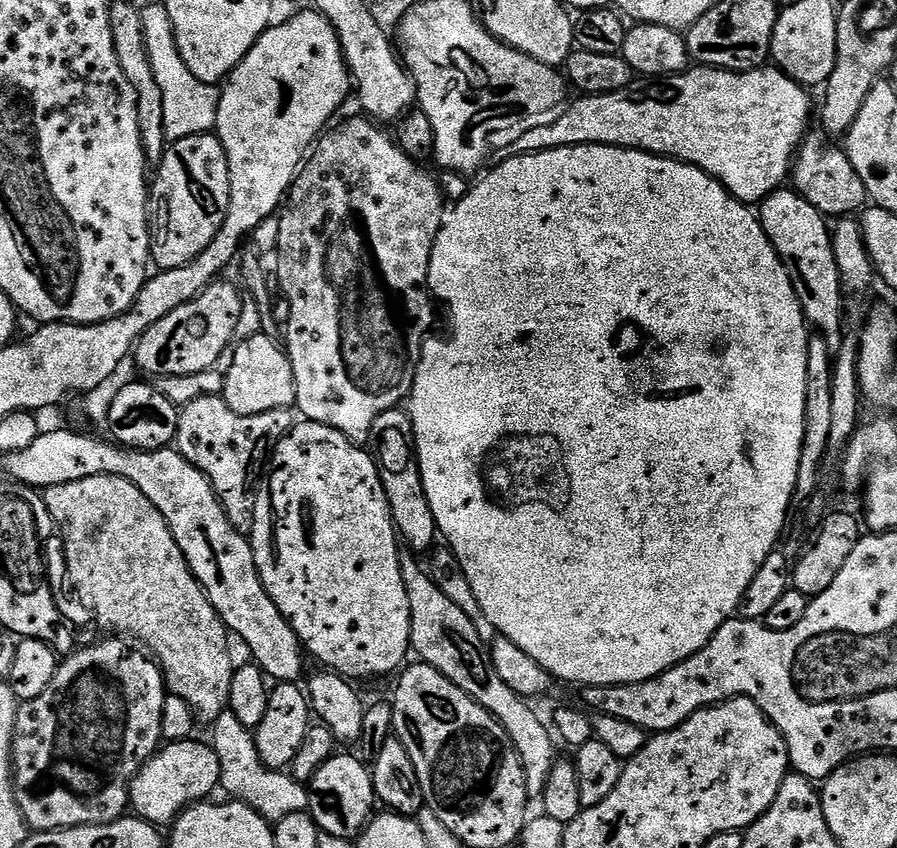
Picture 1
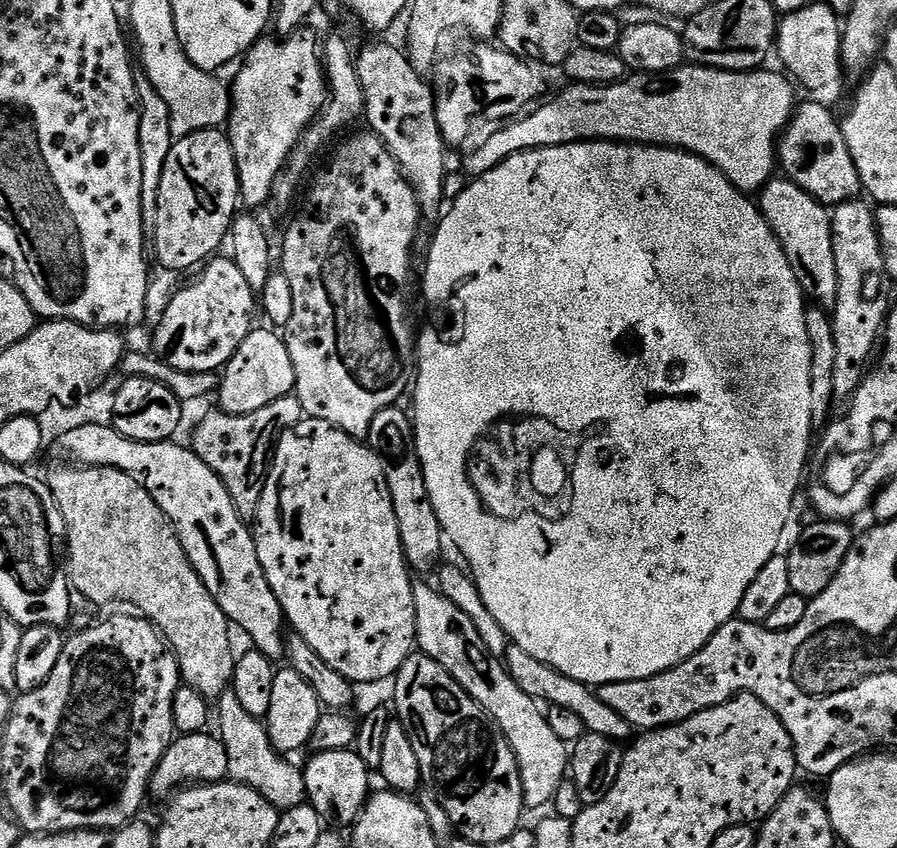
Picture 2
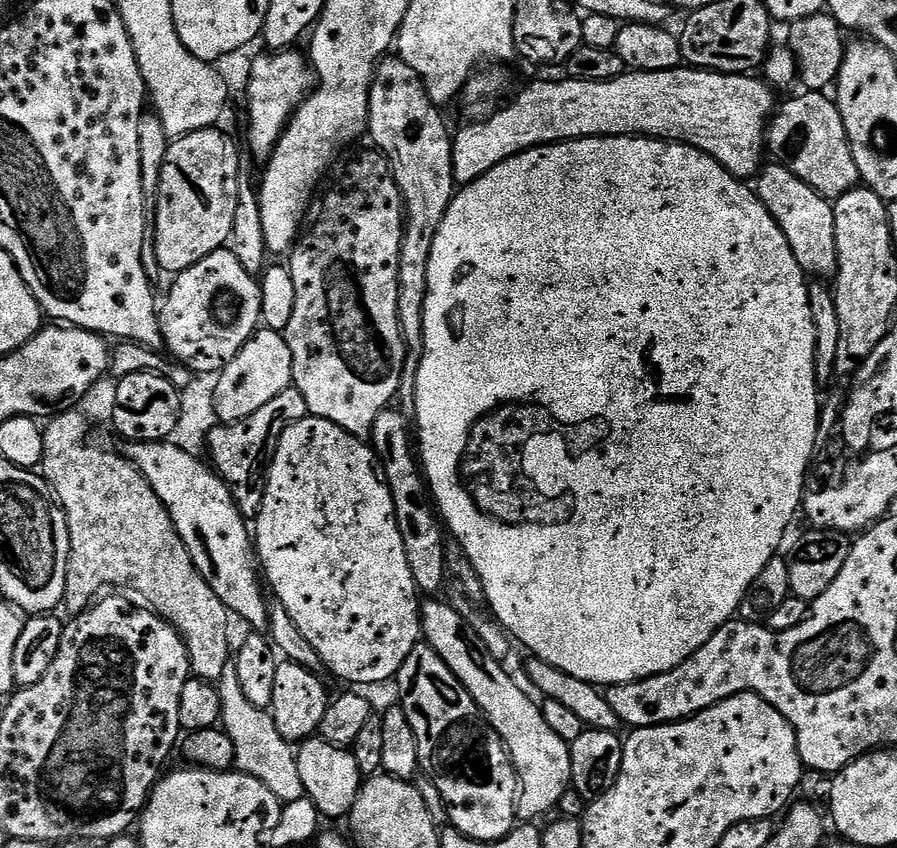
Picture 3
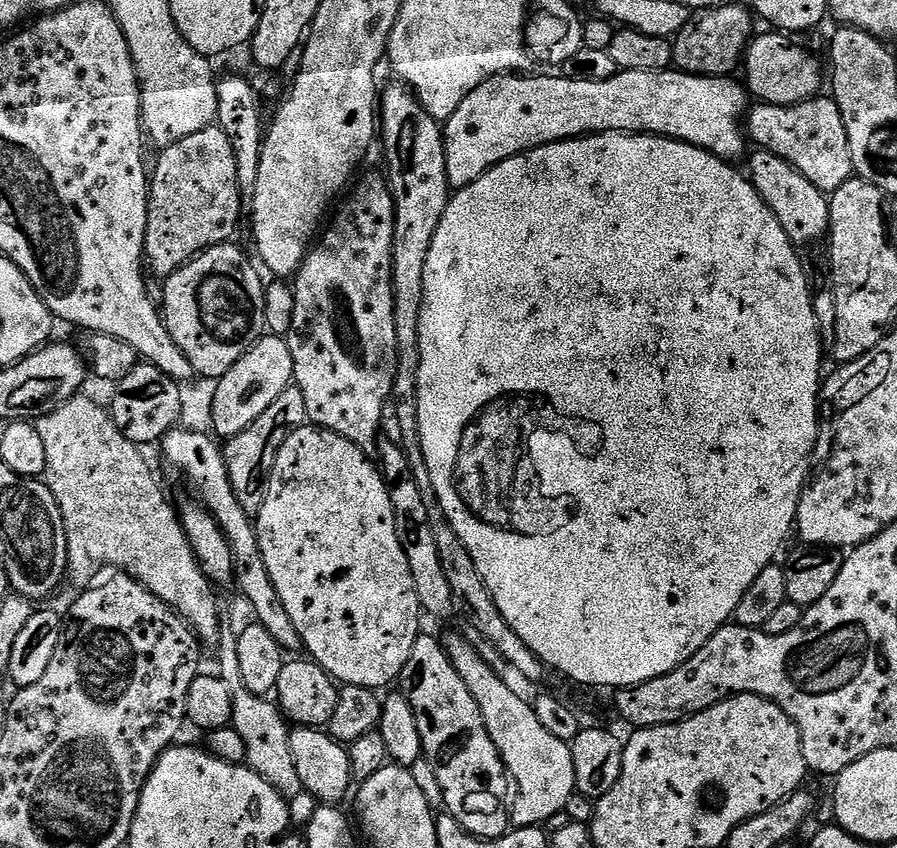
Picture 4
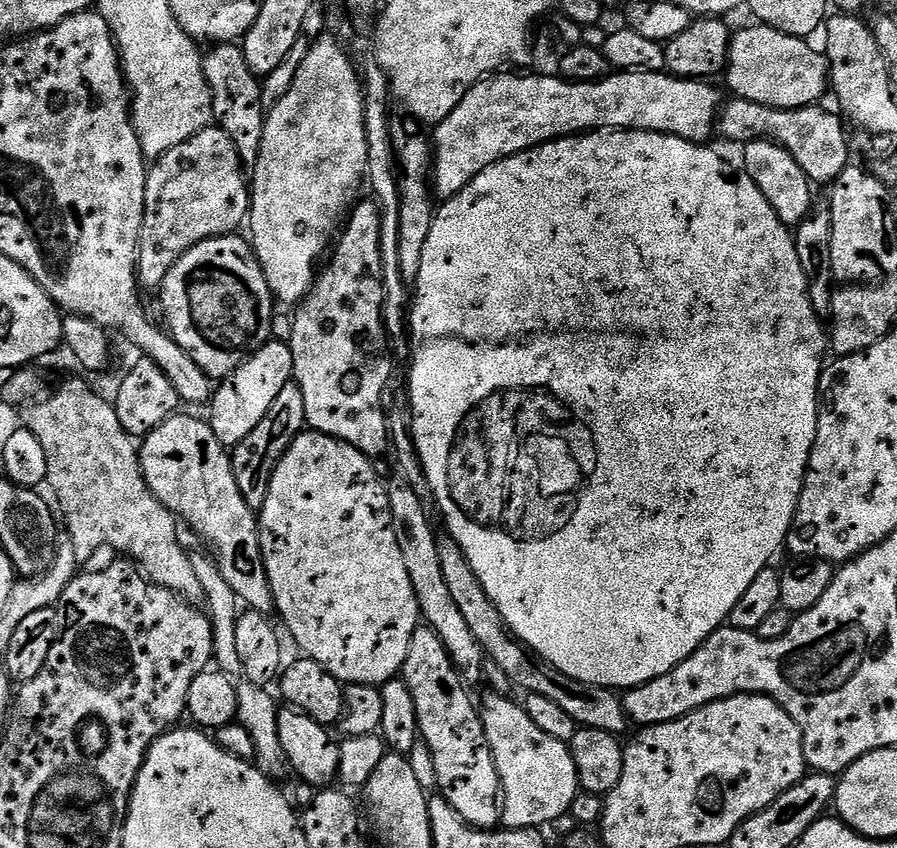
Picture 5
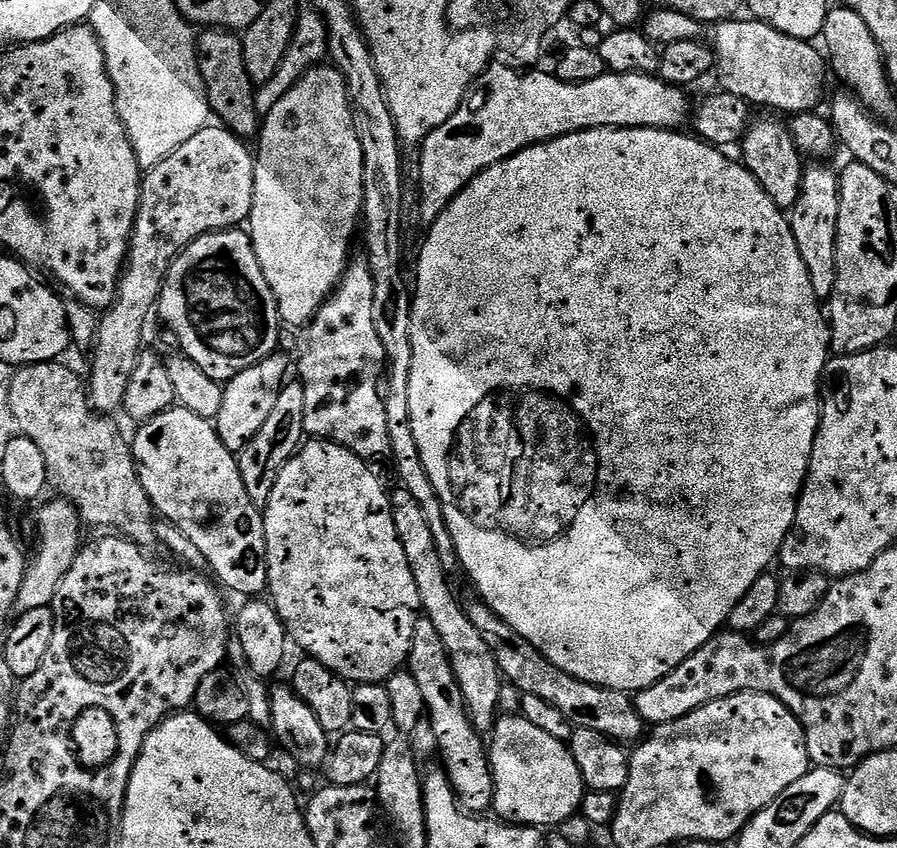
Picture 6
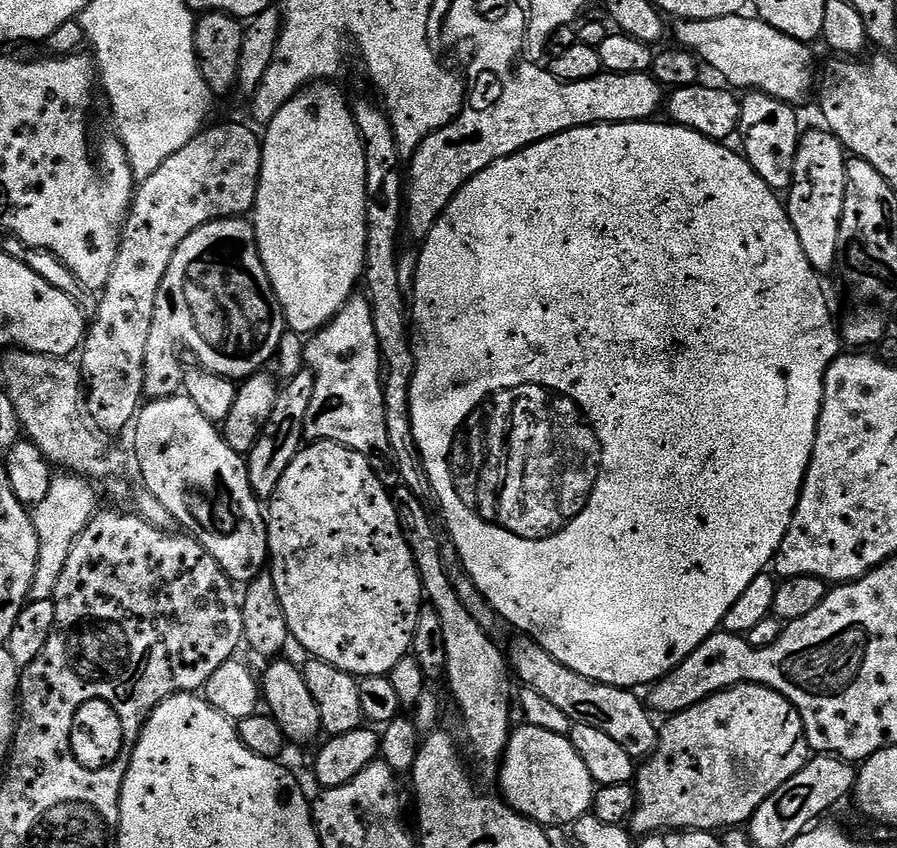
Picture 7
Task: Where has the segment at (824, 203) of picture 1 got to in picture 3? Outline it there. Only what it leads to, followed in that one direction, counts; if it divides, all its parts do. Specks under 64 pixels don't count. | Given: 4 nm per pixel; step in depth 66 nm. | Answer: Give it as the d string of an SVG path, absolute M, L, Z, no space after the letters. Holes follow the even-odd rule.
M805 91L802 94L786 103L783 101L775 109L768 122L766 152L775 163L790 170L790 174L802 178L806 186L835 202L839 196L861 183L860 171L854 162L846 126L835 101L821 91Z

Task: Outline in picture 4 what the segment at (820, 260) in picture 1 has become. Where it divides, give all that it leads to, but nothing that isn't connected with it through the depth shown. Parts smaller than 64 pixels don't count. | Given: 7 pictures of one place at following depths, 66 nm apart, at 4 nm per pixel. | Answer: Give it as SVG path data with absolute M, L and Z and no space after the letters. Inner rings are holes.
M763 150L753 151L753 156L747 157L747 175L750 177L753 186L758 190L758 194L770 206L774 218L782 222L782 230L792 239L792 243L797 246L812 244L815 240L824 240L828 235L828 223L830 222L830 210L828 209L830 200L825 193L810 182L810 178L802 178L790 162L778 158L778 154L770 154Z

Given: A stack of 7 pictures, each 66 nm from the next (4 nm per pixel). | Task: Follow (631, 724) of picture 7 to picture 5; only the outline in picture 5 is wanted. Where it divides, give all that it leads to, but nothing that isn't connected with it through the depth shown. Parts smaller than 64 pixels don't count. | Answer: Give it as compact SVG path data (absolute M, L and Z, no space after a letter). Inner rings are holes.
M451 538L437 539L438 563L442 565L442 575L446 581L446 586L450 594L454 597L454 603L458 605L458 610L462 614L462 619L466 621L466 626L470 626L470 634L478 638L478 646L482 646L485 657L489 661L496 663L496 668L508 680L513 680L520 688L525 688L525 693L542 694L542 698L550 698L550 702L558 702L570 718L580 728L593 728L603 732L621 734L630 728L630 721L624 709L623 699L613 689L599 688L586 682L578 682L562 670L552 667L545 660L541 660L528 645L523 644L517 636L508 628L508 623L498 614L494 602L482 590L482 582L478 582L478 574L474 574L474 566L466 558L462 546Z

